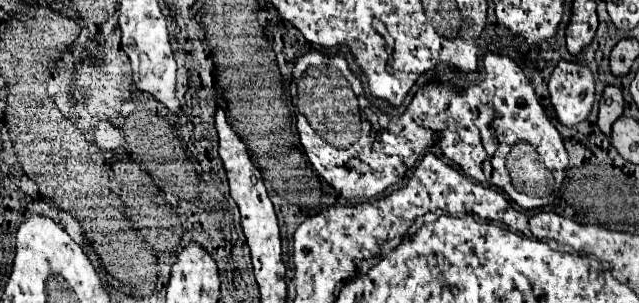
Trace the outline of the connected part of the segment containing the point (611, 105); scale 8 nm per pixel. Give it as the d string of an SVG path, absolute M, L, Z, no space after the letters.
M613 85L605 87L603 95L601 95L601 101L599 101L599 129L605 133L605 135L611 135L611 125L623 115L623 97L621 97L621 91Z

